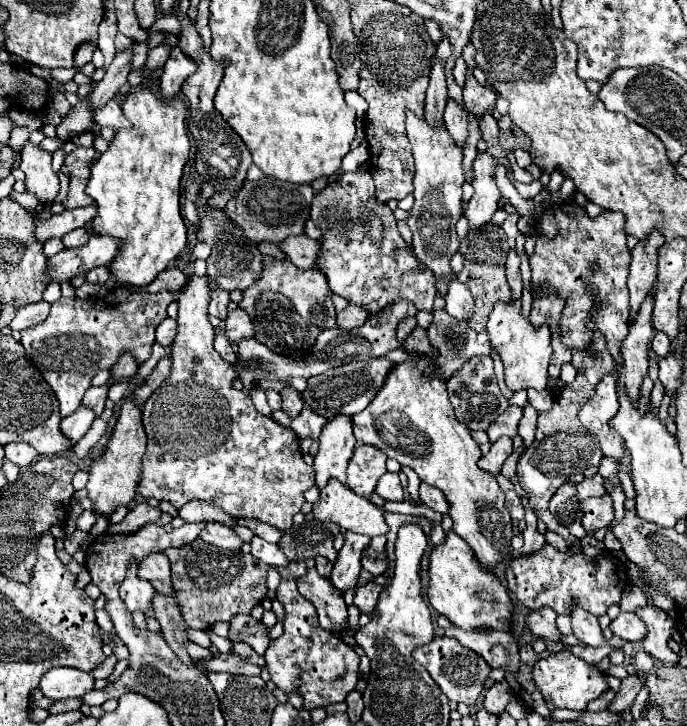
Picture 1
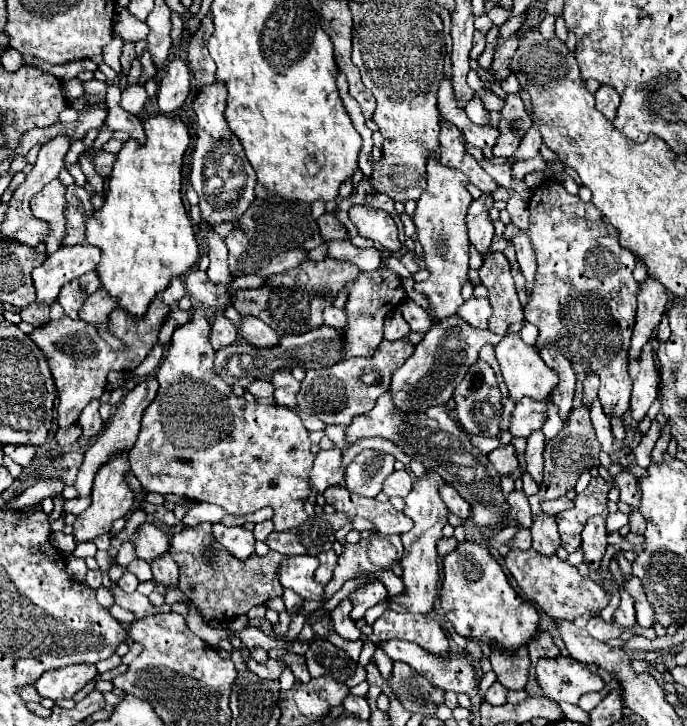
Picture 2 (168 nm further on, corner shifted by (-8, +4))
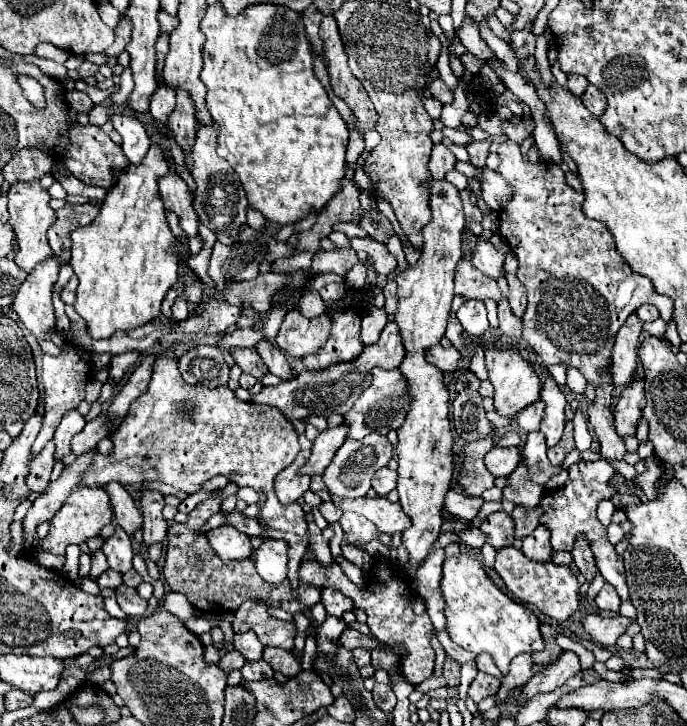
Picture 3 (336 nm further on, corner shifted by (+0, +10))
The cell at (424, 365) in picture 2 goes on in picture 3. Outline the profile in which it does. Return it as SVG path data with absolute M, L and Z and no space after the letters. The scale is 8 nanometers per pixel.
M372 369L372 383L368 389L362 391L362 395L356 399L354 407L344 413L342 425L348 427L350 439L362 439L370 433L382 433L386 435L390 429L398 429L404 423L404 415L410 409L410 399L406 395L406 381L400 375L398 369Z

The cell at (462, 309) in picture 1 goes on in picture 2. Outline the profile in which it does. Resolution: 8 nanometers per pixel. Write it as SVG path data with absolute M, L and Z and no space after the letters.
M470 297L468 301L464 301L464 305L460 305L458 315L462 319L466 319L472 327L486 329L488 317L492 315L492 307L490 307L490 301L486 297Z

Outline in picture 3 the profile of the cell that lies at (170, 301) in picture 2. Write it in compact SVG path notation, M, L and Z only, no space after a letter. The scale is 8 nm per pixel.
M128 351L128 353L120 353L120 355L114 355L112 357L112 363L110 363L110 369L108 369L108 377L114 381L114 383L120 383L124 373L140 359L140 353L136 351Z

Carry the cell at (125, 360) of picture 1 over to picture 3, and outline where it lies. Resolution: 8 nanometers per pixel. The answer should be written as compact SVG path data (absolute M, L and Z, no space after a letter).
M68 411L62 417L62 421L60 421L60 425L58 425L56 433L54 433L54 439L52 439L54 445L56 445L54 461L60 461L64 455L70 453L70 441L72 441L72 437L76 433L80 433L84 429L84 425L86 425L86 421L78 411Z

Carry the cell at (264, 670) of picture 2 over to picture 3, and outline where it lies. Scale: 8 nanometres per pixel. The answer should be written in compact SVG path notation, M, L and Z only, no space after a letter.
M266 647L264 649L264 659L270 663L270 667L286 677L292 677L296 675L298 671L302 671L300 663L294 659L294 655L286 649L280 649L280 647Z

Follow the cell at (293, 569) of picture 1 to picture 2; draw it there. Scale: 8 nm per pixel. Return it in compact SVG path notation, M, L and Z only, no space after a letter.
M202 523L170 539L170 555L180 569L178 587L192 599L206 621L232 621L238 615L246 615L254 605L264 605L268 599L282 595L276 571L286 559L284 555L270 551L264 557L250 555L250 559L236 559L226 547L220 547L220 543L212 539L210 527L210 523Z

